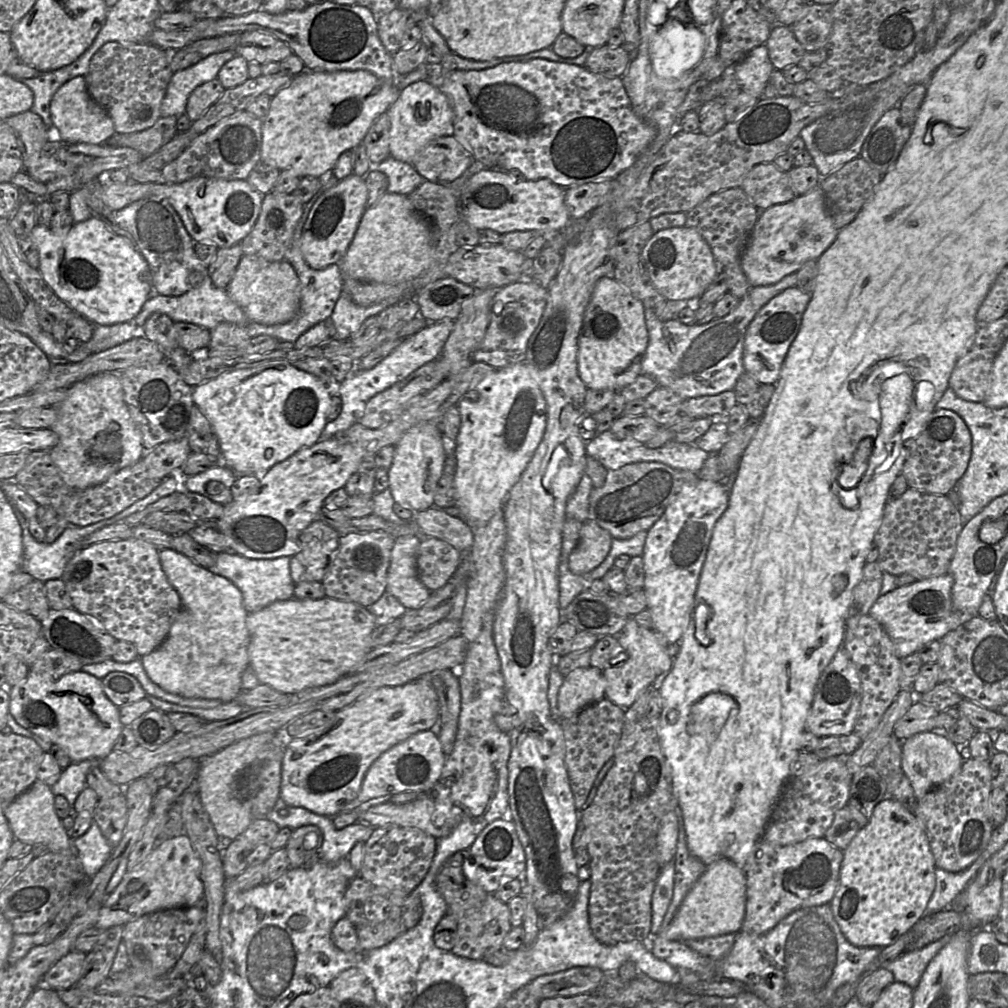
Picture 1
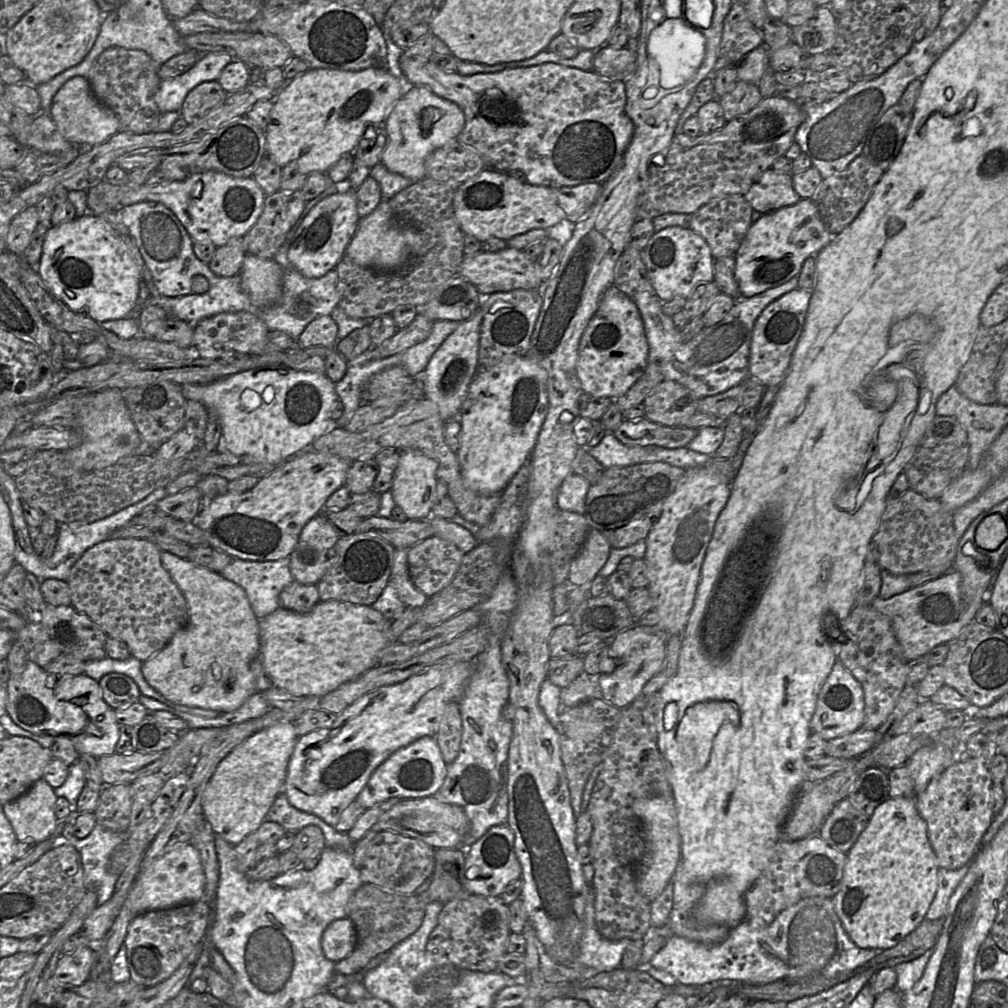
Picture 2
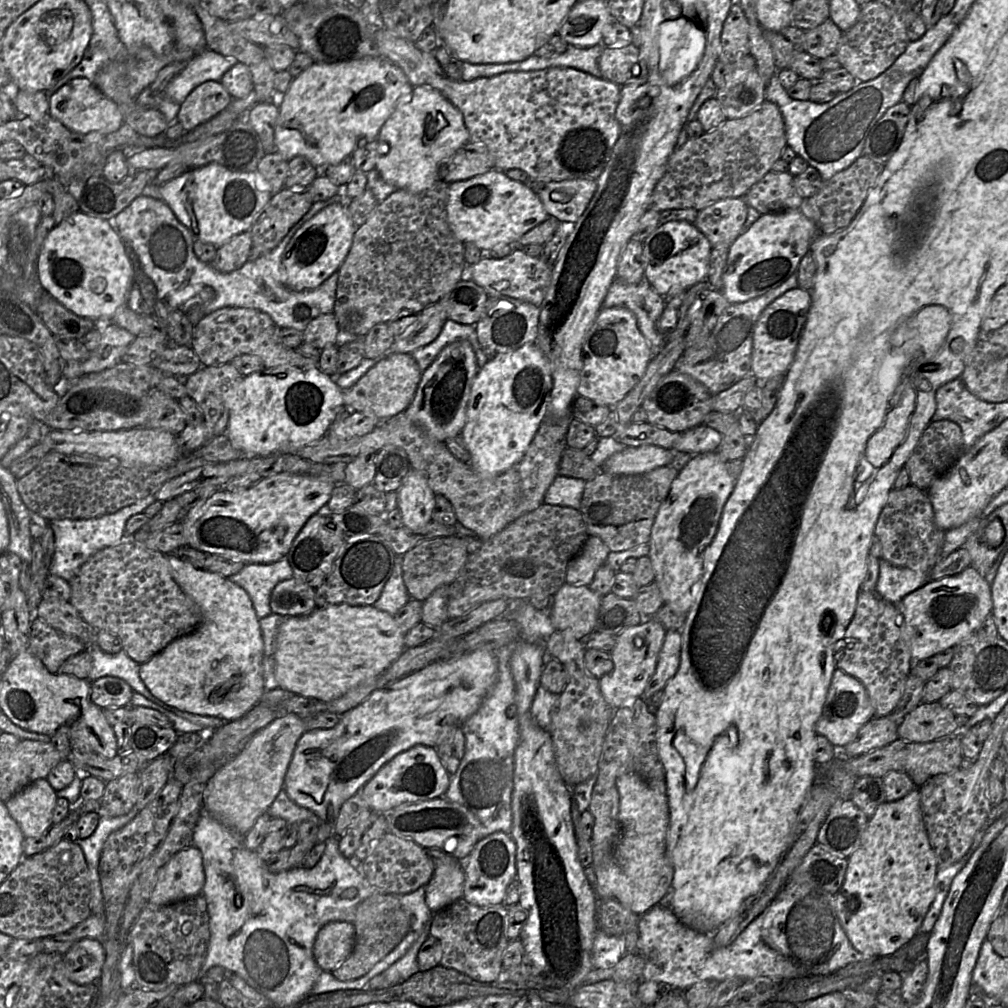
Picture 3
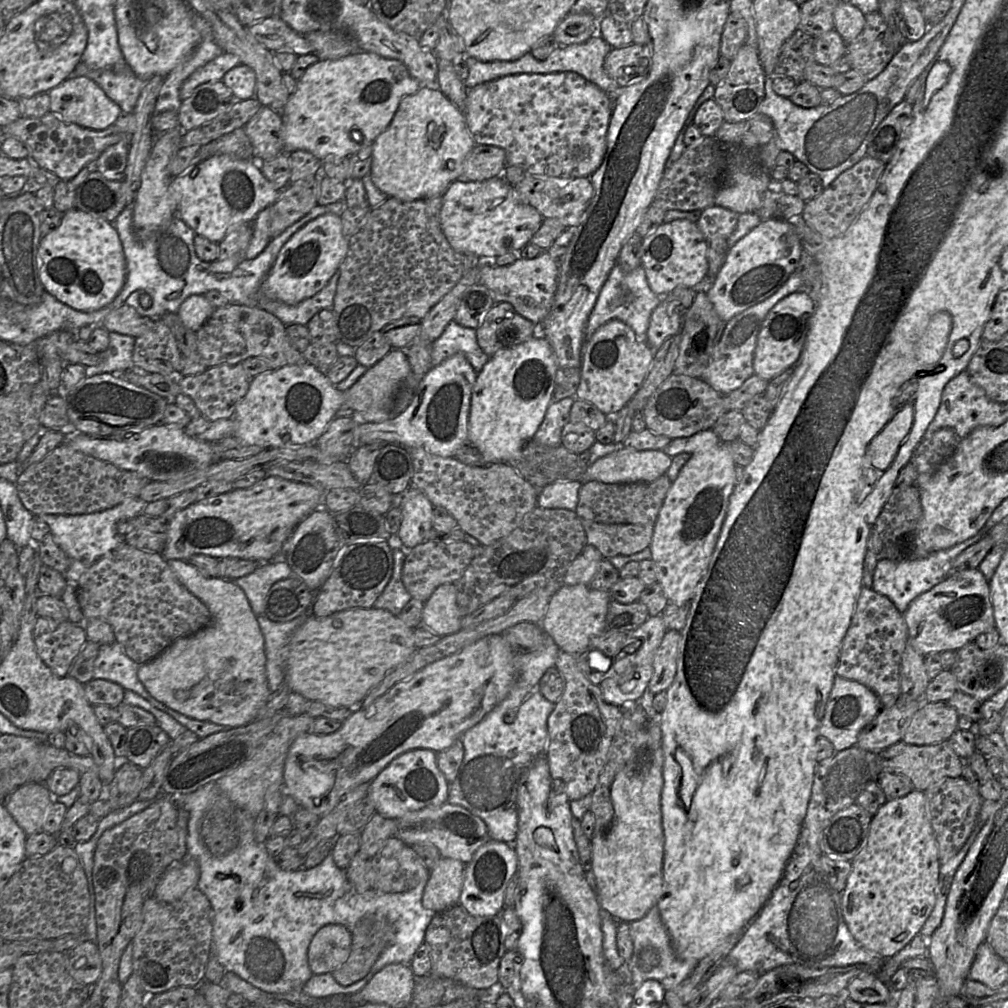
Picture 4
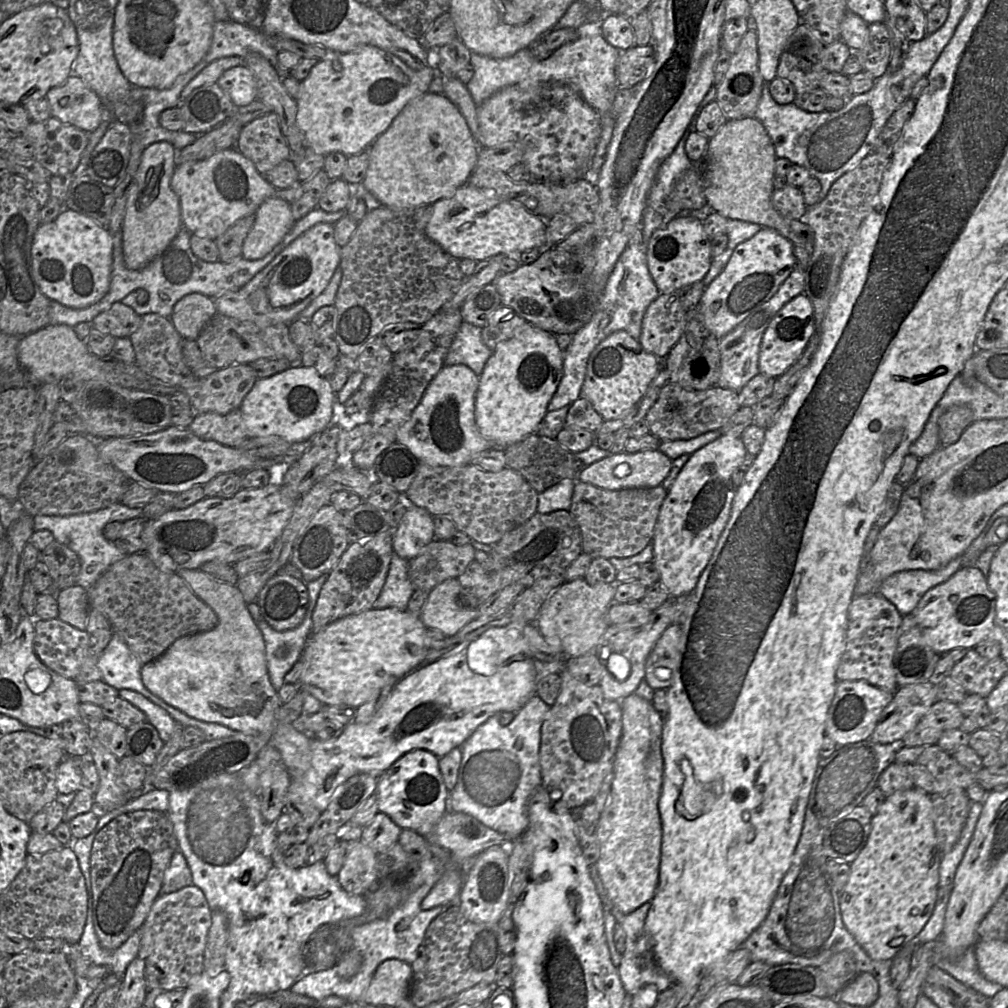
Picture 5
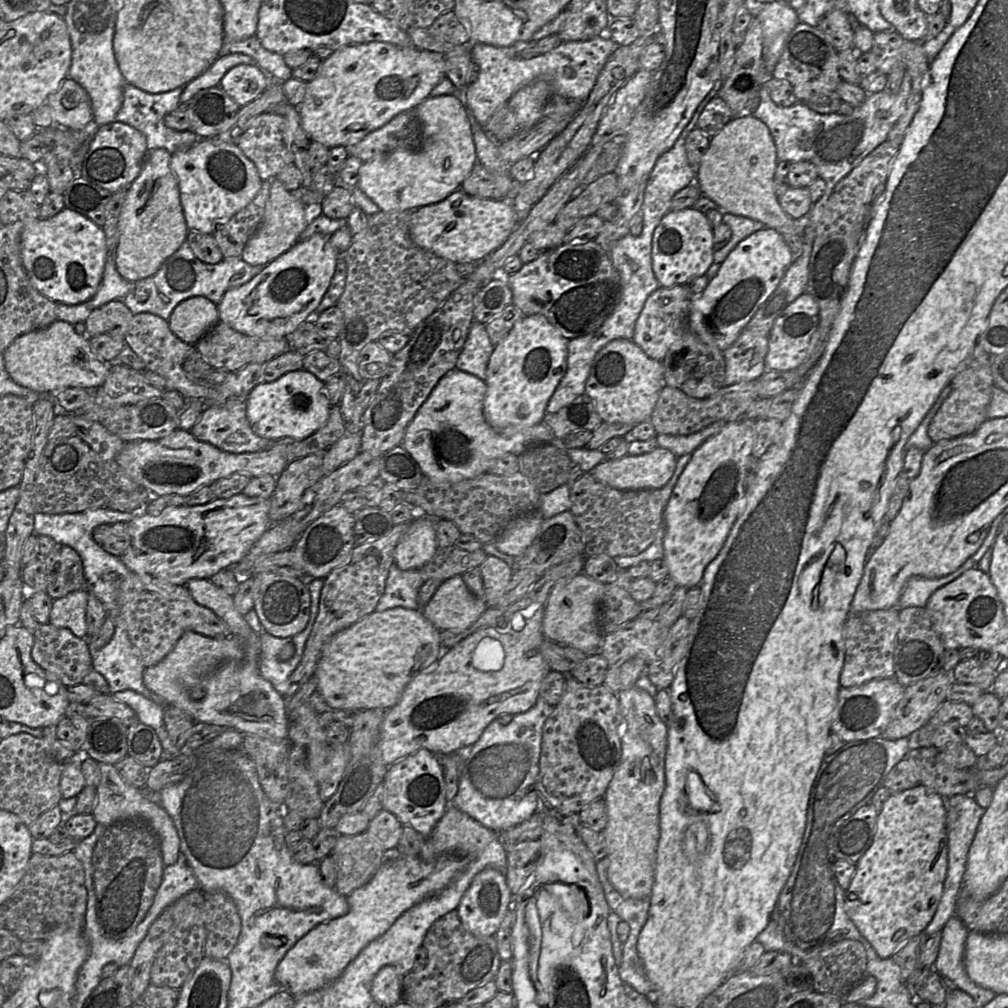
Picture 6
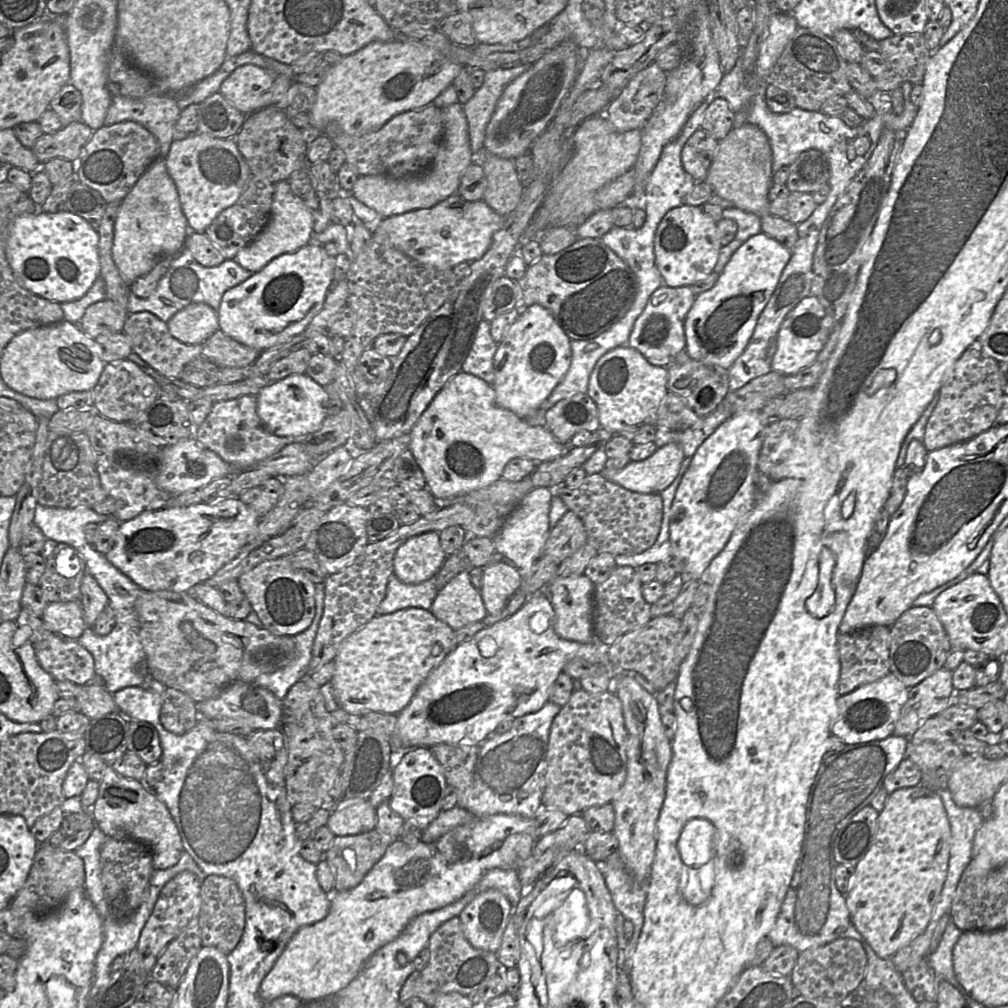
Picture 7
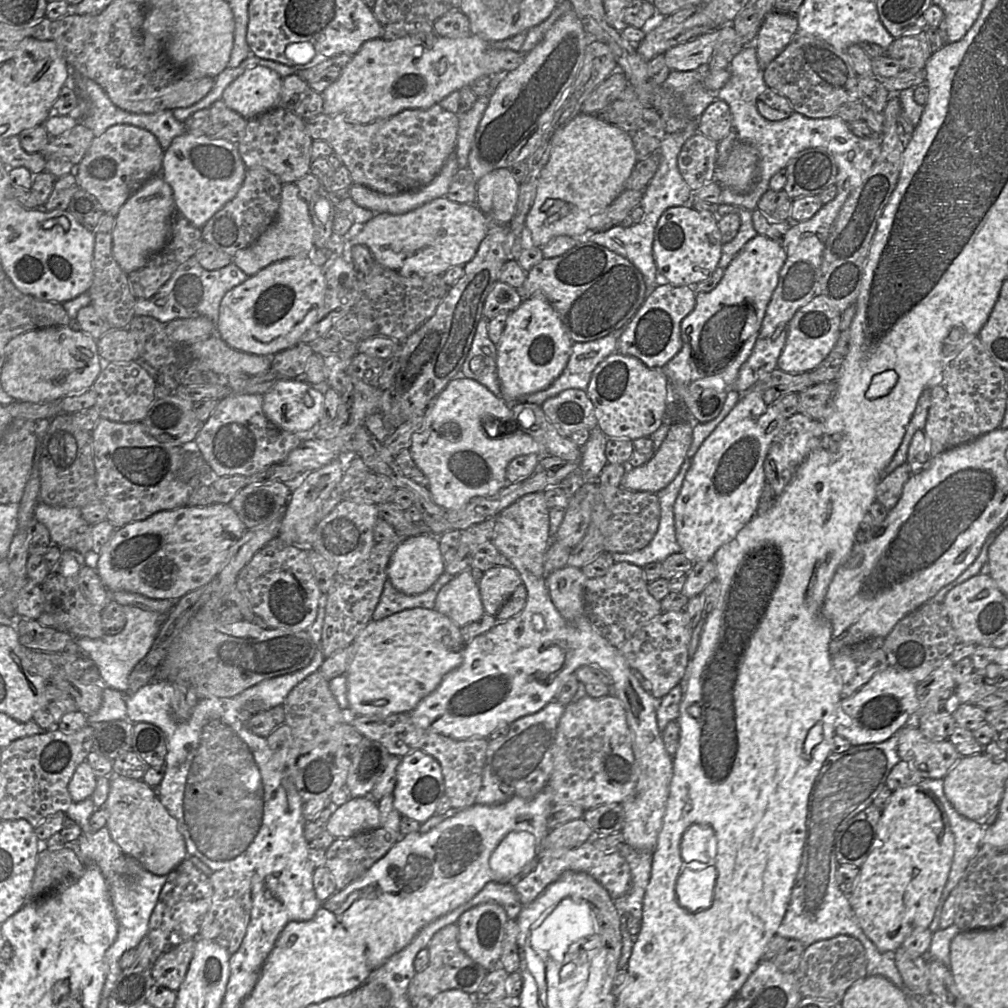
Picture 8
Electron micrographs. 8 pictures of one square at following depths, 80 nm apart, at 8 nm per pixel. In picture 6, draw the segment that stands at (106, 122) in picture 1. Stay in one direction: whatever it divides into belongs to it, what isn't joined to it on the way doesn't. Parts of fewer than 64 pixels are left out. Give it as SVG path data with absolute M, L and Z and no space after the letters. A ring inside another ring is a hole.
M69 77L48 96L47 103L53 110L54 121L60 127L80 130L93 121L91 99L87 91Z

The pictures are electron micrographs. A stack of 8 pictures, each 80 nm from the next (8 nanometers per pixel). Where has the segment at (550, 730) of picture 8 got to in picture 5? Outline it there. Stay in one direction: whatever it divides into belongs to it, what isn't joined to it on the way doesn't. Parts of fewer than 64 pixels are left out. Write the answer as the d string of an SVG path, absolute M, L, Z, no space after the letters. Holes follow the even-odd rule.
M535 692L535 694L531 696L527 703L515 713L513 721L507 726L502 726L500 724L500 714L496 714L487 719L472 733L472 735L461 746L462 759L458 771L457 782L455 787L449 792L449 811L464 813L472 816L488 828L507 836L509 839L513 840L513 843L516 841L516 839L521 837L529 824L527 813L529 799L532 793L541 786L541 766L539 761L541 727L550 708L551 707L548 706Z

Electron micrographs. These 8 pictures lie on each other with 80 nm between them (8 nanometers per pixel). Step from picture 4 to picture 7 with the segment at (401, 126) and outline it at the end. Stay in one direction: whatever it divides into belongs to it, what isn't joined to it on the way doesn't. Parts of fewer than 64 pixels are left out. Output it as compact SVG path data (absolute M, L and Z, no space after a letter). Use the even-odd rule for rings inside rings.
M459 102L442 109L444 131L439 149L423 172L403 178L384 175L359 176L351 195L382 217L401 215L418 209L431 208L457 193L466 169L475 161L469 140L469 128L464 107Z

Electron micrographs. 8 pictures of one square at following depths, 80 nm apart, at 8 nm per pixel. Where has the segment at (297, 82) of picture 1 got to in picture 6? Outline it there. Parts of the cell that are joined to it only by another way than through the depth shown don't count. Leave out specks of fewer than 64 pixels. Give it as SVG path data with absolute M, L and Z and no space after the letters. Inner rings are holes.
M370 42L339 48L322 62L316 77L306 82L305 97L296 107L302 128L311 142L320 142L329 149L357 144L399 113L415 110L428 98L432 89L442 78L446 77L444 57L442 54L421 50L414 46L400 47L384 42Z

